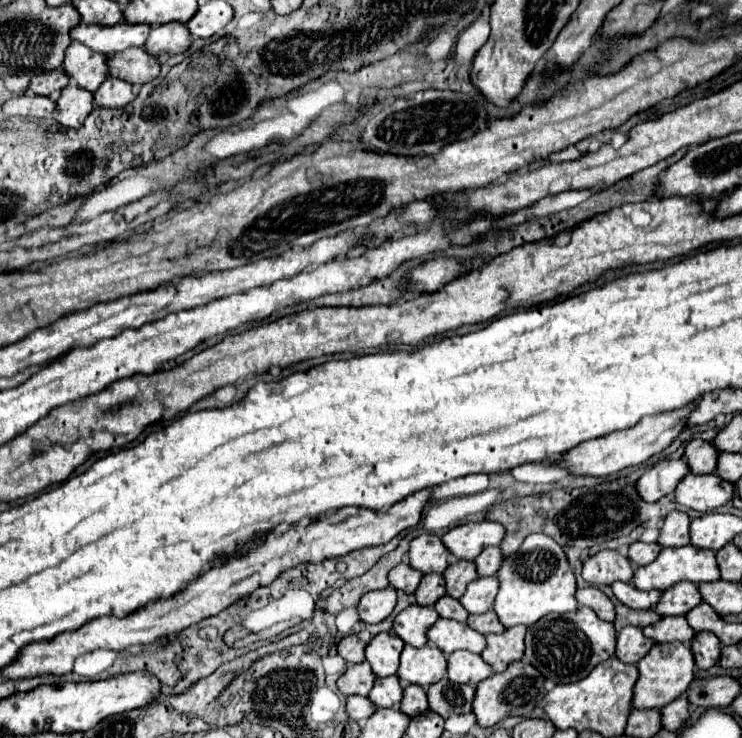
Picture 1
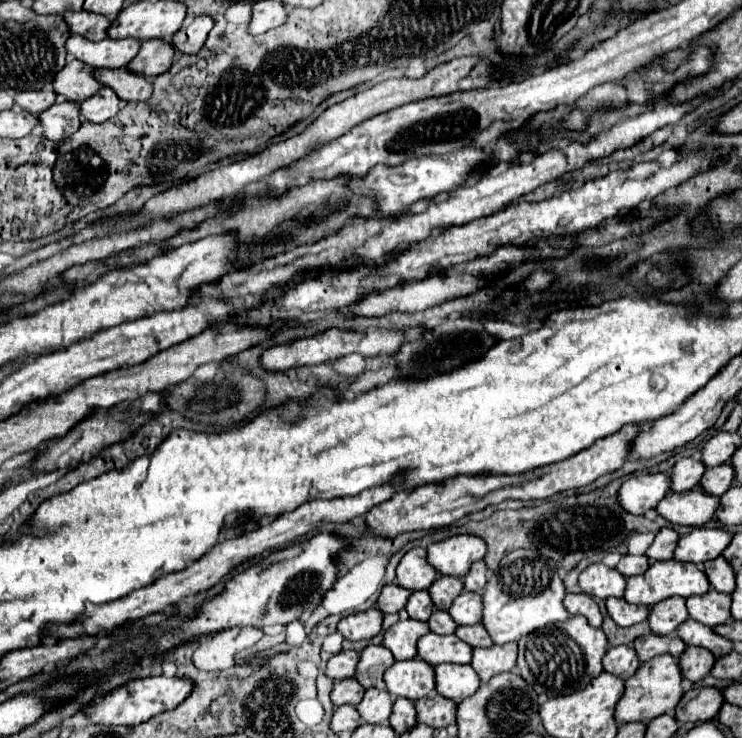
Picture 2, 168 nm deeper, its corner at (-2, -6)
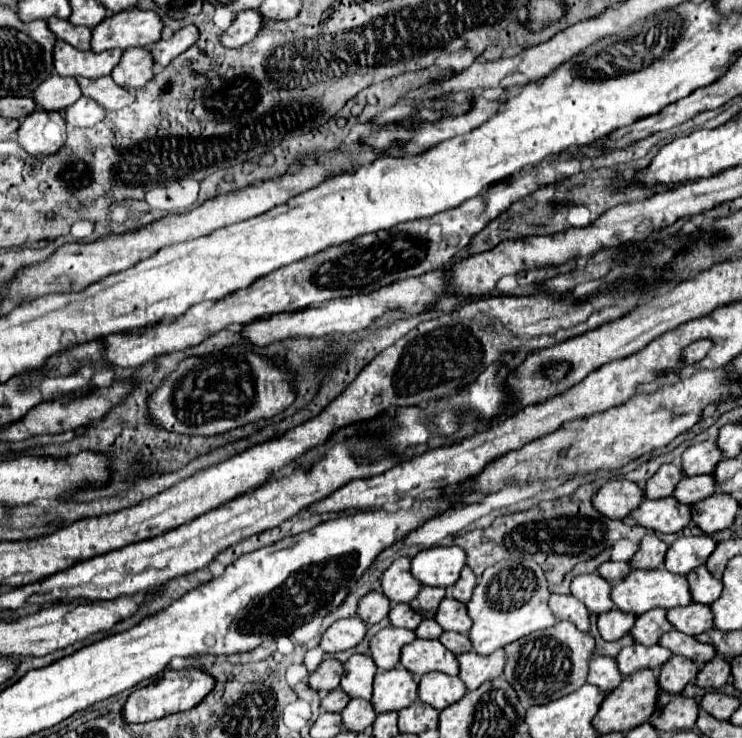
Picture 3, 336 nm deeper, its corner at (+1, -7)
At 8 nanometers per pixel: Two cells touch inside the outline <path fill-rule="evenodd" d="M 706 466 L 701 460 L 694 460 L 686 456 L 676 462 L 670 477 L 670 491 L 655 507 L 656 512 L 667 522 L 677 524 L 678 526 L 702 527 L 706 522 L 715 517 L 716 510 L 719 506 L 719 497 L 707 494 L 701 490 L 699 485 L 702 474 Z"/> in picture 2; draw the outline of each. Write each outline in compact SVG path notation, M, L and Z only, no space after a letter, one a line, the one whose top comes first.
M689 456L682 457L669 474L670 491L686 492L699 487L700 479L706 468L701 460L694 460Z
M699 486L686 492L669 492L655 510L667 522L695 528L714 518L718 506L719 497L707 494Z

